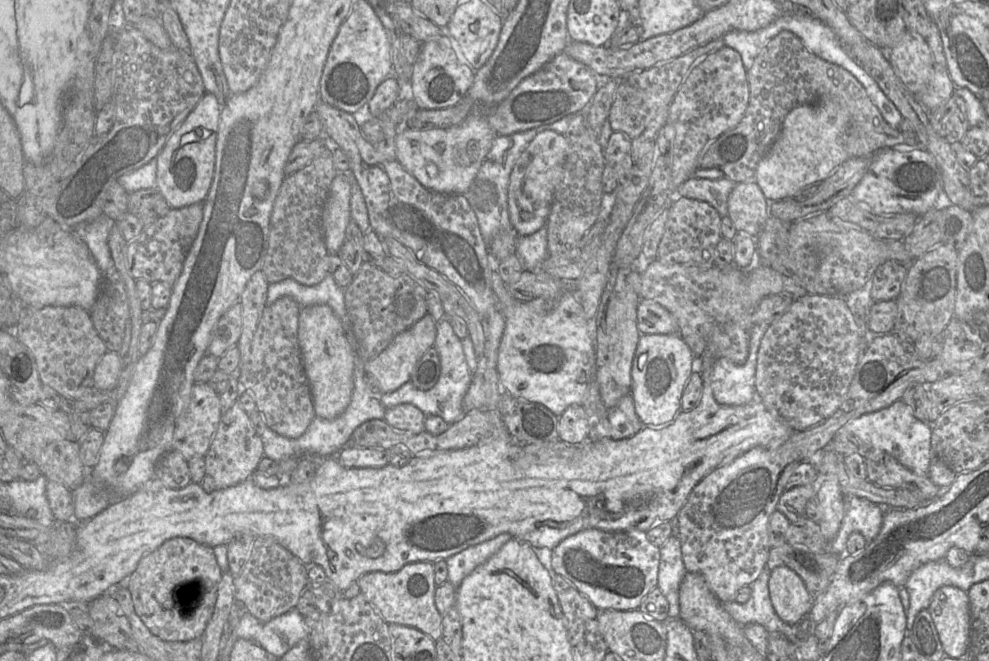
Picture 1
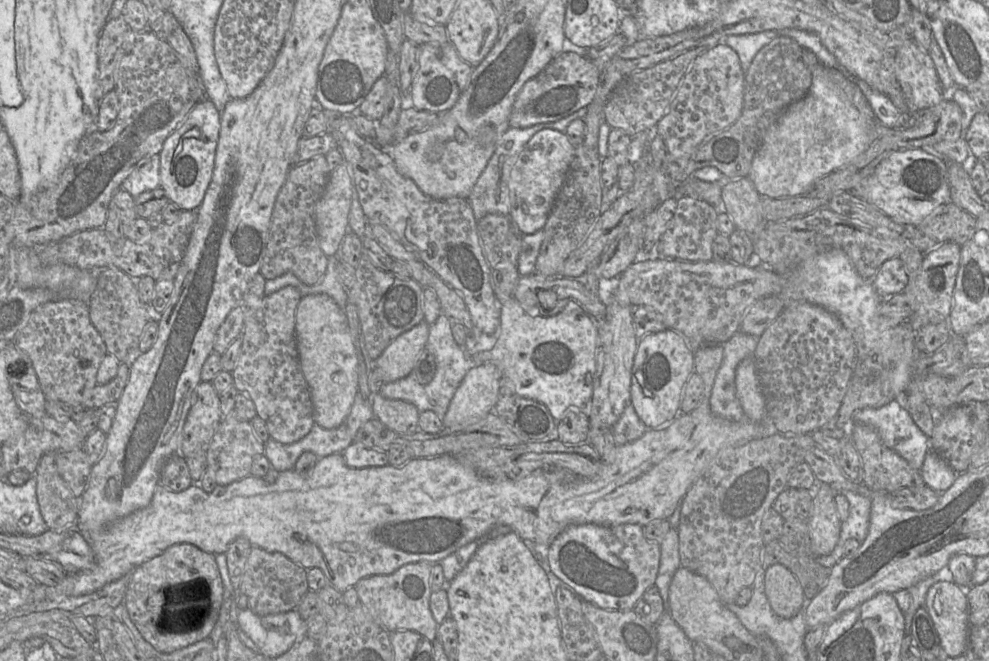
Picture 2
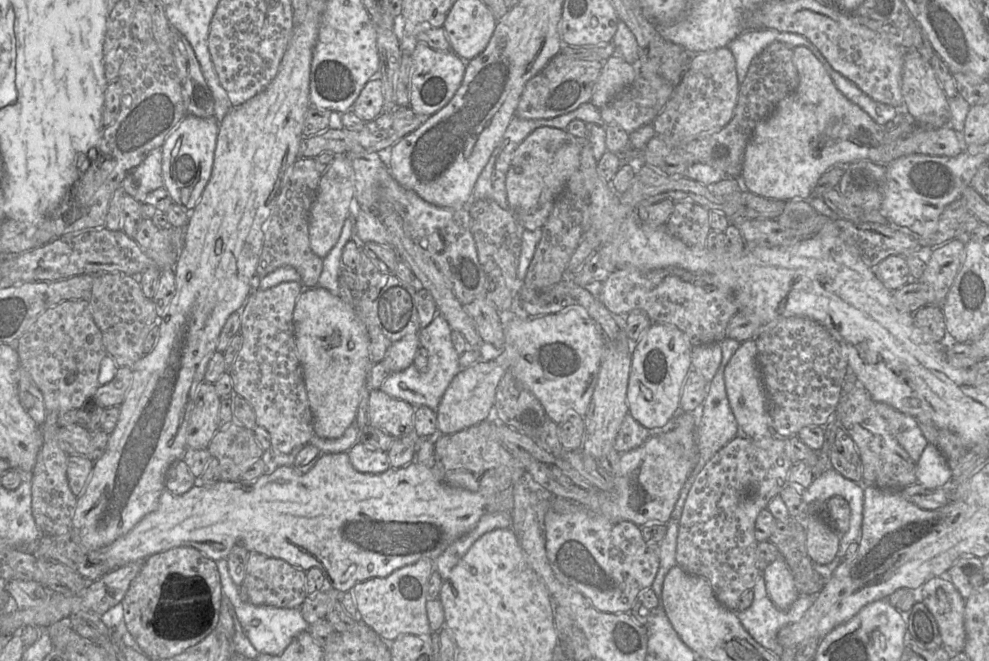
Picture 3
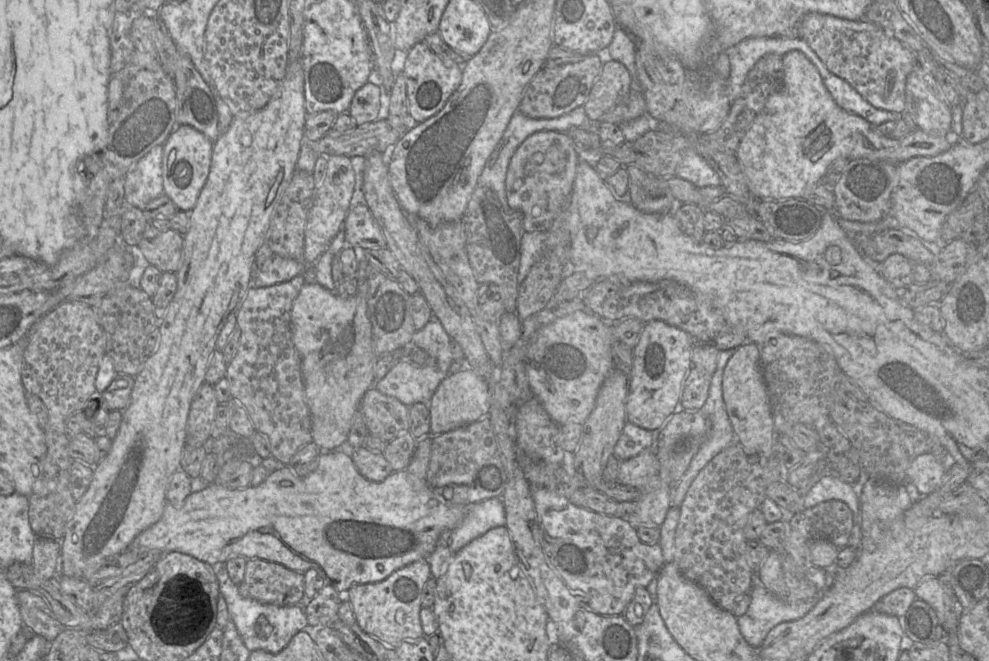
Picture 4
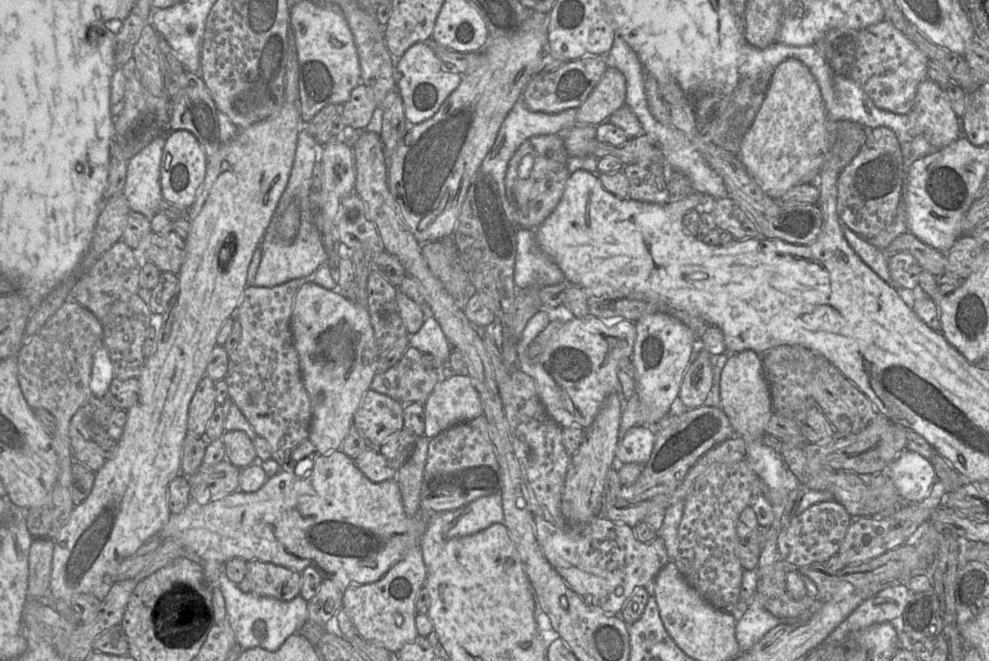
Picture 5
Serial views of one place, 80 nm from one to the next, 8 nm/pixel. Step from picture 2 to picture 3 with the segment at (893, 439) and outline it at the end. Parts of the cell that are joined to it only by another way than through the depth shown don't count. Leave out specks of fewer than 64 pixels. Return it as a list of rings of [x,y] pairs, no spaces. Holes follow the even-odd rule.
[[[878,403],[876,408],[887,422],[892,435],[916,464],[929,444],[918,426],[917,420],[885,403]]]

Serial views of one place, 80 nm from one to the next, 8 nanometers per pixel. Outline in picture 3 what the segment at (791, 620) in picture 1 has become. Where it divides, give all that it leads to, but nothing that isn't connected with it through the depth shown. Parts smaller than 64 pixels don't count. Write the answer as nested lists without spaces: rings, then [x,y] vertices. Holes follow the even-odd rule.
[[[783,557],[770,563],[760,572],[773,604],[780,610],[789,609],[799,597],[791,571]]]

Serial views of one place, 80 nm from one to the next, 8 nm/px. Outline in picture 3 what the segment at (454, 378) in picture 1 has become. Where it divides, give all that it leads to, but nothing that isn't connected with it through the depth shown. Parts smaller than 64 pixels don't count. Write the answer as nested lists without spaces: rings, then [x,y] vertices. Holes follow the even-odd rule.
[[[437,314],[432,322],[418,332],[420,346],[429,353],[427,370],[420,372],[414,364],[408,368],[390,373],[380,386],[382,392],[411,404],[414,408],[427,406],[436,412],[438,405],[456,374],[463,370],[459,365],[460,355],[451,341],[451,328],[441,315]]]

